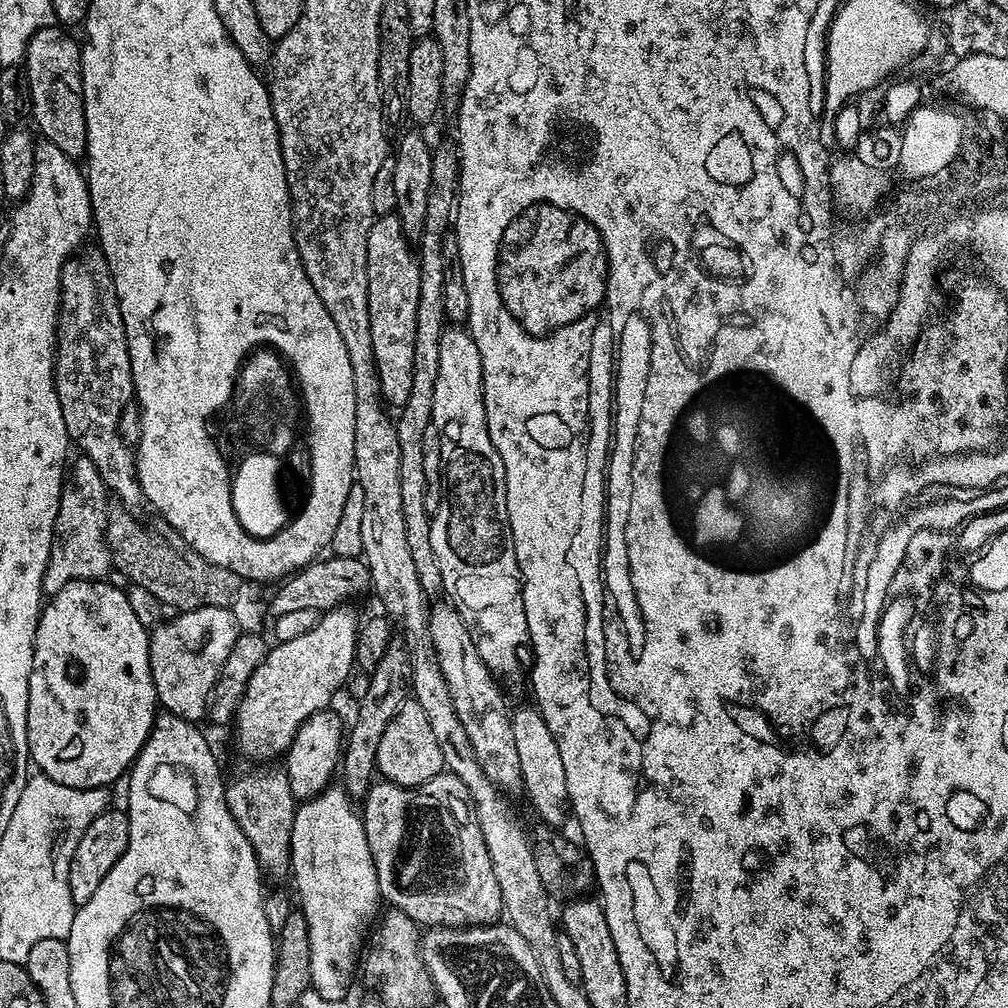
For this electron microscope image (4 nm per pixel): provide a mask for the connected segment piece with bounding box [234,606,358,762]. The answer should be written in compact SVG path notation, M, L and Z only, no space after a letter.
M348 606L331 608L323 613L314 630L306 630L306 634L298 634L298 638L290 638L273 643L268 649L266 658L250 674L250 682L246 686L246 694L234 717L236 728L236 744L241 752L249 756L252 762L272 762L275 756L283 757L294 742L298 730L315 712L325 711L336 691L347 685L354 672L356 663L356 633L358 619Z

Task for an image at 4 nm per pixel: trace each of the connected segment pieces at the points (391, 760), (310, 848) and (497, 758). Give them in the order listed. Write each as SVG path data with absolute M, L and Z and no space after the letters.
M412 698L400 707L390 726L386 726L386 734L382 734L382 742L378 746L376 767L383 779L400 784L403 788L417 788L445 771L442 750L430 728L426 712Z
M329 786L323 792L319 792L317 796L309 796L297 807L294 814L294 822L292 823L292 863L290 865L291 879L296 879L296 892L300 895L299 911L303 912L306 918L306 926L310 930L310 982L312 983L311 991L318 993L322 998L327 1000L344 1000L347 997L348 987L352 984L352 975L357 975L358 961L362 956L362 949L366 944L366 937L369 935L370 929L373 927L374 921L377 919L378 913L381 911L382 897L380 895L380 887L378 886L378 874L374 870L374 858L370 854L370 846L366 838L366 830L364 822L359 811L354 809L354 801L343 787Z
M455 603L431 605L428 613L428 643L436 655L438 666L442 670L442 678L449 687L450 698L458 719L466 730L466 735L473 746L474 758L478 760L490 782L504 794L514 798L524 791L522 766L518 762L518 746L514 746L514 730L510 708L504 705L500 694L497 677L482 662L478 654L478 646L474 646L474 638L470 638L470 630L466 630L466 622Z

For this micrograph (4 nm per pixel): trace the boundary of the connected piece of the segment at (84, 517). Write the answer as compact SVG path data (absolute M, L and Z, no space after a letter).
M83 454L77 457L77 460L75 457L71 461L66 472L56 519L56 538L52 541L46 574L42 578L44 596L48 598L62 590L62 586L75 580L98 580L107 577L107 572L112 568L112 552L104 538L104 527L107 526L110 515L107 504L110 493L94 462L90 462L90 458Z

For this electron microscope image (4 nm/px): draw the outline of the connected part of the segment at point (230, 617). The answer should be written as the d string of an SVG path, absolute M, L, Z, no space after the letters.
M198 607L177 613L176 618L158 624L149 635L151 678L154 682L157 703L167 712L198 722L207 713L208 698L220 676L222 664L230 654L234 642L241 636L239 620L233 612L222 607Z

